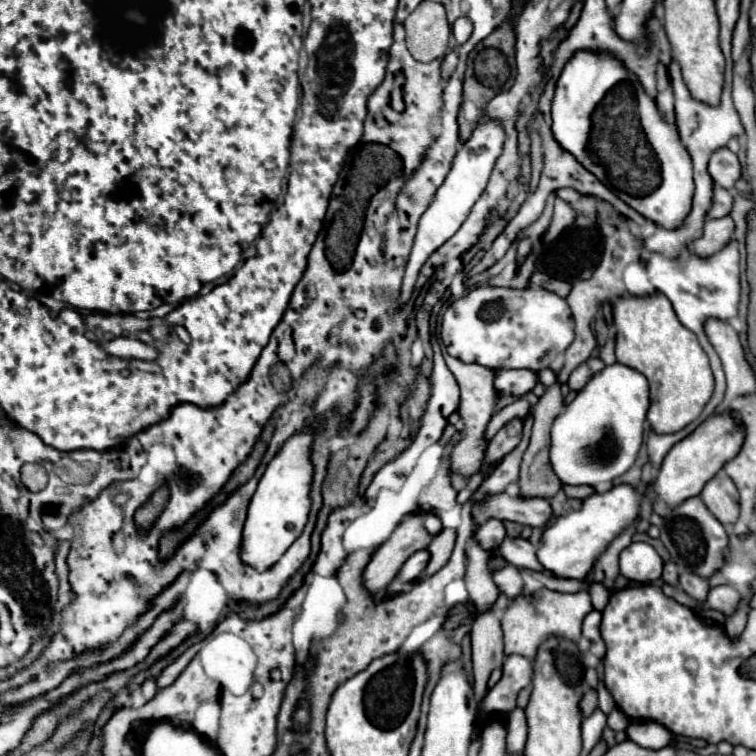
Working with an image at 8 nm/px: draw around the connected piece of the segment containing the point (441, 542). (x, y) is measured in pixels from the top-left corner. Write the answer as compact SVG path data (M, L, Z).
M442 529L436 537L432 537L432 541L430 541L430 545L428 545L430 561L428 561L426 569L422 571L422 575L420 575L414 583L406 585L406 589L404 589L404 591L408 591L408 589L410 589L412 585L416 585L416 583L420 583L420 581L428 579L428 577L430 577L430 575L434 575L440 567L444 567L444 565L446 565L446 561L450 559L450 555L452 555L454 541L456 541L456 531L454 531L454 529Z

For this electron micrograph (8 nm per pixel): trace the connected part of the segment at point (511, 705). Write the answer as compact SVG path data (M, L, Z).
M508 655L502 667L500 681L489 690L482 709L488 713L506 713L516 708L516 695L532 681L532 661L522 655Z

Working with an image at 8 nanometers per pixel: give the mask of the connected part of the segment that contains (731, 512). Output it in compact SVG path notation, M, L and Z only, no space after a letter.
M712 477L702 493L700 493L702 501L706 503L706 507L710 509L710 513L714 513L714 517L724 523L724 525L732 525L738 519L738 491L732 483L732 479L728 477Z

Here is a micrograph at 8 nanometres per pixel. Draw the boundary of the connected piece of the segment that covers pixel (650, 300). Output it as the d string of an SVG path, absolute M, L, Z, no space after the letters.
M626 295L612 305L616 325L616 359L640 371L650 385L648 421L656 433L676 433L692 423L710 401L714 391L714 377L708 355L698 343L698 337L686 329L666 295Z

